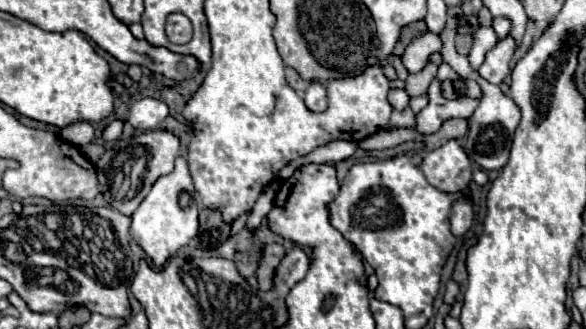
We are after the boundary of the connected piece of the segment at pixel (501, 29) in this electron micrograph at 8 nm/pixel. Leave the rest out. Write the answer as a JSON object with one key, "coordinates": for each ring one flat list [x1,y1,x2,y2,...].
{"coordinates":[[500,16,500,18,494,18,492,28,494,28,494,32,496,32,498,40,504,40,504,38,510,34,512,24,510,24,510,20,508,20,508,18,502,18,502,16]]}

